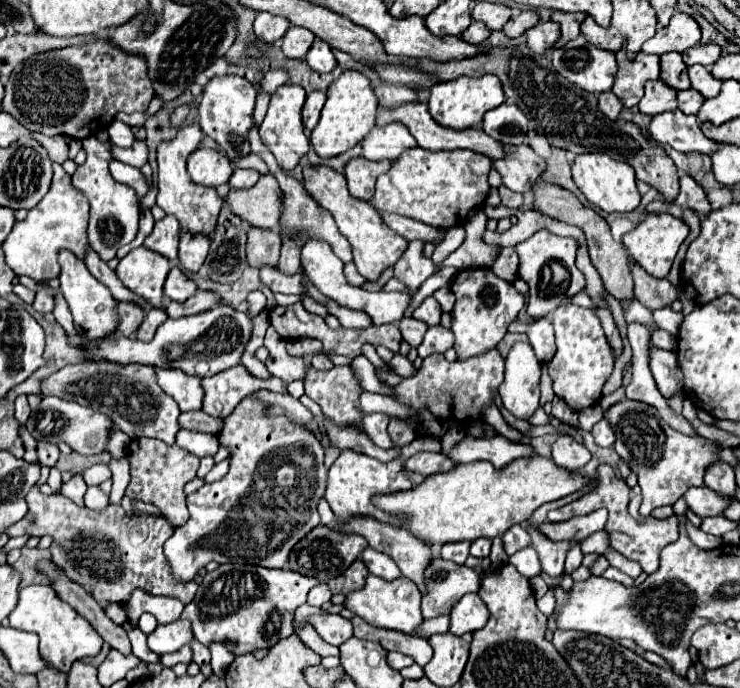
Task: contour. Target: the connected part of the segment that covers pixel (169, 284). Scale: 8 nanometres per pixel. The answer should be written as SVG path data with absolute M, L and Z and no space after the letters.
M178 267L170 269L170 273L166 277L166 285L164 285L164 293L168 299L182 303L188 297L192 297L196 291L198 291L196 283L182 269L178 269Z

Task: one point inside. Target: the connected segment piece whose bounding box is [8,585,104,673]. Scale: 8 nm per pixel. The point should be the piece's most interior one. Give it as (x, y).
(65, 637)

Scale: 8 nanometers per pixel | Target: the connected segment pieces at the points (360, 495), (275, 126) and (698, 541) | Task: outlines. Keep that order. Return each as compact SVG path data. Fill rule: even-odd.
M424 437L424 439L414 439L408 447L402 447L402 457L390 463L380 463L372 457L366 457L362 453L354 453L350 449L344 449L340 453L340 457L336 459L336 463L330 467L328 471L328 489L326 489L326 501L330 505L330 509L334 511L334 517L338 523L346 523L352 517L372 517L372 519L382 519L386 523L392 523L394 527L404 527L404 519L396 517L396 515L388 515L384 511L380 511L374 503L372 497L374 495L384 495L384 493L396 493L396 491L406 491L412 489L414 485L410 483L410 479L402 473L402 465L404 461L418 453L418 451L440 451L440 439L434 437Z
M286 83L286 85L278 87L278 91L270 99L264 123L260 125L260 137L262 137L264 145L274 153L278 165L284 171L292 171L310 149L310 141L304 135L304 125L302 125L302 117L300 117L304 99L306 99L306 91L298 85L288 85Z
M686 518L686 530L691 541L700 549L711 550L719 547L723 543L721 537L704 533L700 528L694 527Z

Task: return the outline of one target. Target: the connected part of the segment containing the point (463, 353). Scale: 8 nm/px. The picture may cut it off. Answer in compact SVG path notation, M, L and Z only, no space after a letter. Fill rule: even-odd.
M466 269L458 271L450 283L450 291L456 297L452 309L452 333L456 337L454 349L458 359L470 359L494 349L508 331L508 325L516 319L524 307L524 297L506 281L498 279L492 269Z

